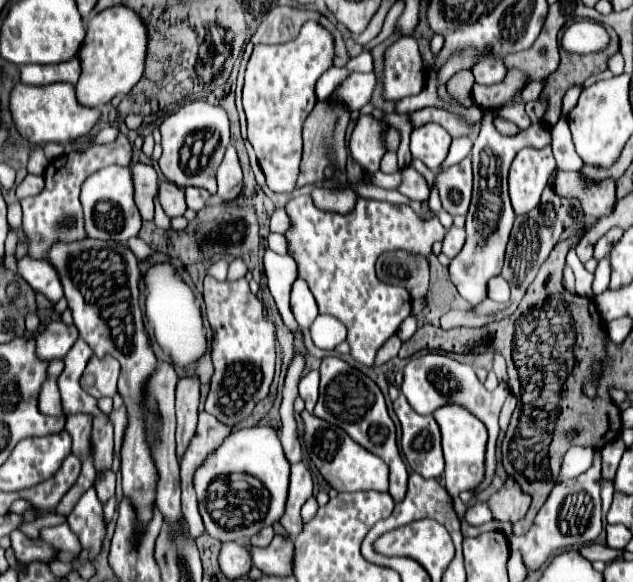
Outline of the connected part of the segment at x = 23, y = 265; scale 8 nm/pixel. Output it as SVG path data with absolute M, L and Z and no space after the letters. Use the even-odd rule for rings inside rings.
M22 256L16 260L16 266L18 266L18 272L16 272L18 278L28 282L36 292L46 294L48 300L58 302L64 296L60 276L50 262L46 262L46 260L38 262L28 256Z

